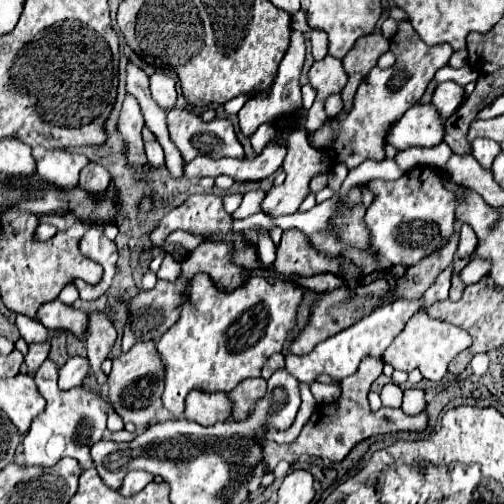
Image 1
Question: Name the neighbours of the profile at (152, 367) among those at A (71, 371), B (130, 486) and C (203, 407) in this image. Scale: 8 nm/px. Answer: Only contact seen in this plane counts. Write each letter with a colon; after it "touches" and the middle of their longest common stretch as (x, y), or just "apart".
A: apart
B: apart
C: apart

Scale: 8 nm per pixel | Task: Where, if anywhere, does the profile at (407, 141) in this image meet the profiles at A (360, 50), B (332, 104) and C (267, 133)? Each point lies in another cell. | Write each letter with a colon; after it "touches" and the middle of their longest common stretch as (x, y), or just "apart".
A: apart
B: apart
C: apart

